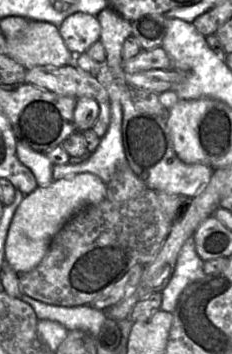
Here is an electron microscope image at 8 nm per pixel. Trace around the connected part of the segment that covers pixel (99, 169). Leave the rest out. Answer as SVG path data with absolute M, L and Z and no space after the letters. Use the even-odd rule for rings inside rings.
M109 90L107 92L111 104L111 119L109 128L101 138L98 148L82 163L54 165L52 171L54 181L80 173L92 173L107 184L119 168L127 166L122 141L122 104L120 98L114 98Z

